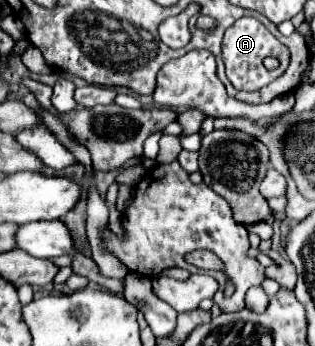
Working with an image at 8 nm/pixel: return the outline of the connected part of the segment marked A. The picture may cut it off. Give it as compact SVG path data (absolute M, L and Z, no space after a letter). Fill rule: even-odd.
M241 17L225 31L225 37L221 43L221 55L225 63L225 75L231 81L231 85L237 87L237 91L257 91L269 85L279 75L283 75L285 69L289 67L289 49L281 41L277 41L255 17ZM267 55L279 57L281 65L275 71L265 69L263 59Z

